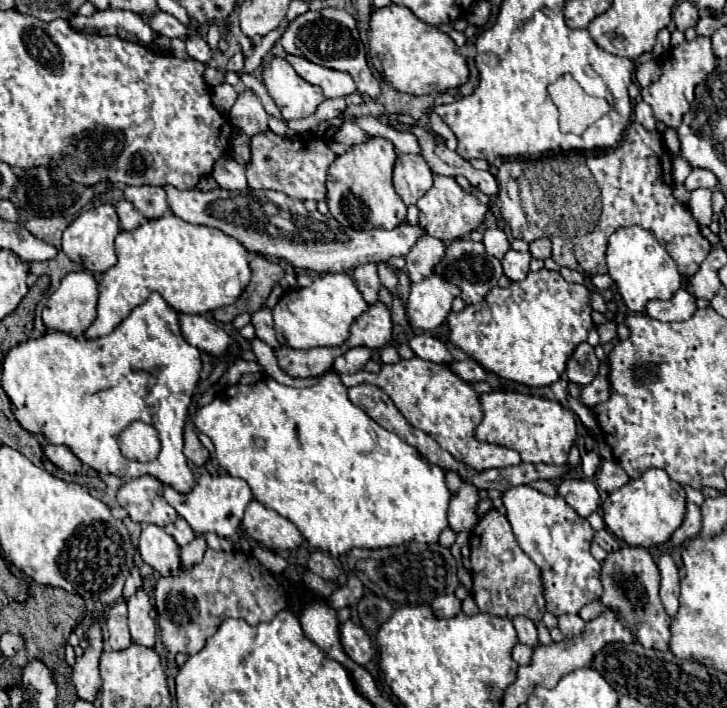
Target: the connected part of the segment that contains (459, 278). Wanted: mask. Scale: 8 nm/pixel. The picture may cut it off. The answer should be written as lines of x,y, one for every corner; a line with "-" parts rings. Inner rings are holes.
456,239
456,241
448,243
448,251
446,251
442,263
438,267
434,267
434,273
438,273
438,275
444,273
446,279
450,279
454,285
458,285
462,289
462,295
460,295
462,301
466,305
474,305
474,303
480,303
492,287
496,287
498,279
502,277
502,265
496,257
486,253
482,243
474,243
470,239

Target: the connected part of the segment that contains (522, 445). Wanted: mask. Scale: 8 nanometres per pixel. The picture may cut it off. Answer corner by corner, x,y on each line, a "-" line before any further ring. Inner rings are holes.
492,391
480,395
480,405
484,419
474,431
478,441
510,447
518,451
526,463
564,465
568,461
568,451
576,439
576,421
558,401
514,391

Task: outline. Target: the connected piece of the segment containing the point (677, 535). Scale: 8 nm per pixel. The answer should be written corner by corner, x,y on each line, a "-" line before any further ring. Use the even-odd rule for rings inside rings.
688,503
686,505
684,523
674,531
672,543
674,545
682,545
684,541
696,537
700,531
702,531
702,513
700,513
700,507
696,503

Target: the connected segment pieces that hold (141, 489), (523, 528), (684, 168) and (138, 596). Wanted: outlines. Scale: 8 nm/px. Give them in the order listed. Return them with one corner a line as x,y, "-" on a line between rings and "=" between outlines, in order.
152,475
126,481
118,489
116,497
136,523
154,523
158,527
166,527
178,519
178,513
162,495
162,483
=
530,485
508,489
502,503
522,551
542,569
546,611
554,615
578,613
586,603
600,599
600,563
590,553
594,529
586,519
578,517
562,497
548,497
=
676,157
674,159
674,165
672,165
672,175
674,175
674,181
676,183
684,183
684,179
690,175
692,167
686,163
686,159
682,157
=
140,587
130,599
128,599
128,625
132,641
144,647
154,647
156,641
156,623
150,617
150,611
154,609
150,601
150,591
146,587

